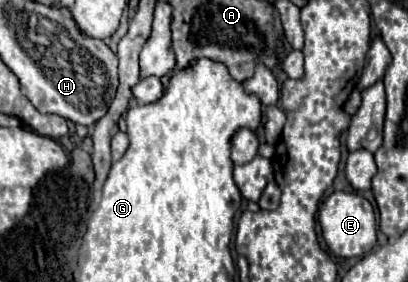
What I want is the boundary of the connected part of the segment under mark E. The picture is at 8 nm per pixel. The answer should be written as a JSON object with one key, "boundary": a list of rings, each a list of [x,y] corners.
{"boundary":[[[335,191],[331,197],[327,197],[319,211],[319,225],[327,247],[333,255],[339,257],[363,257],[377,243],[377,221],[373,207],[365,197],[357,193]]]}

